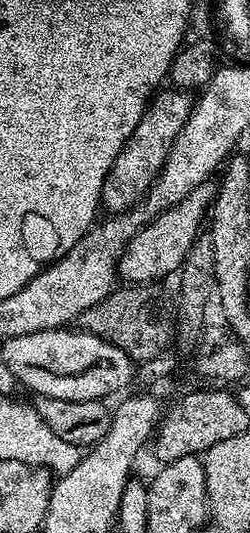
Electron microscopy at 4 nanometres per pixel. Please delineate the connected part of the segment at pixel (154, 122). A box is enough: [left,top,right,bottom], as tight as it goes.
[101,88,195,215]

